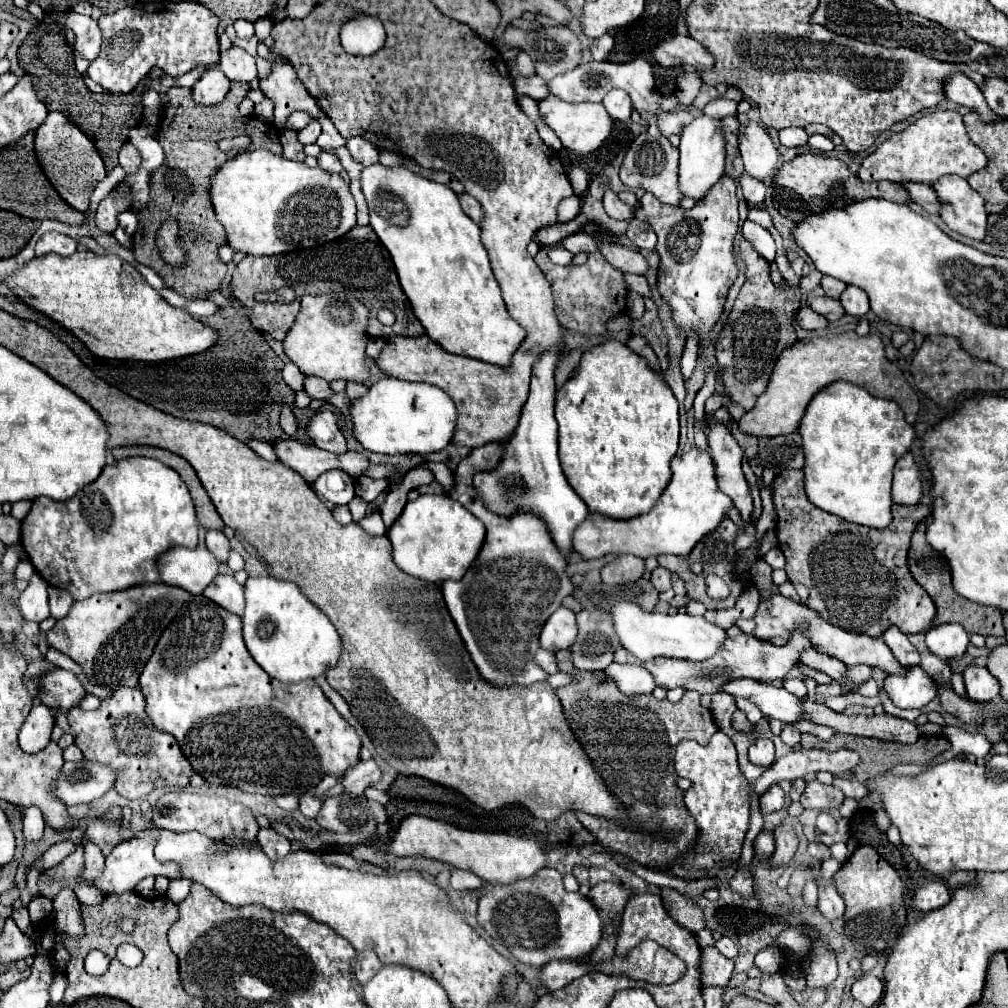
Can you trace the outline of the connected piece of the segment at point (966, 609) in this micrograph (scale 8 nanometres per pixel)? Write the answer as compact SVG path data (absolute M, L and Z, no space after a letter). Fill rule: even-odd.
M920 521L914 529L912 535L912 543L910 543L910 551L908 551L908 567L912 577L926 589L926 593L932 597L934 605L936 605L936 617L934 623L960 623L970 635L972 633L980 633L984 637L994 635L994 637L1004 637L1004 627L1002 627L1002 613L996 607L988 607L988 605L978 605L972 603L964 597L960 597L954 587L952 587L952 577L950 577L950 569L944 561L942 555L938 555L926 541L926 521Z

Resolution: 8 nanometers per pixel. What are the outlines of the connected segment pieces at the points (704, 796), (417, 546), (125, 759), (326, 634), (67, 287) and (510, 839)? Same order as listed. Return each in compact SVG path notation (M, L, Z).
M718 731L710 743L698 745L696 741L684 739L676 747L676 757L674 757L676 773L680 777L686 777L692 781L692 787L684 793L684 803L688 813L694 817L696 827L698 827L698 837L696 845L686 853L680 863L672 863L672 871L678 877L686 879L702 879L708 877L708 871L722 859L732 859L738 861L742 843L746 837L746 831L750 827L750 795L762 795L772 783L780 781L782 777L770 767L762 777L758 777L754 783L746 781L746 777L738 769L736 761L736 747L732 739Z
M420 495L418 499L408 501L404 511L396 519L396 523L392 523L392 529L388 529L394 563L408 575L430 581L430 583L442 583L446 579L464 577L464 571L472 565L472 561L476 559L476 555L484 543L484 535L486 535L486 529L484 529L482 521L478 517L474 517L458 501L452 501L448 495Z
M120 687L94 711L74 707L68 711L68 723L84 759L116 769L118 779L114 789L126 799L142 799L160 787L188 787L190 777L194 775L194 769L182 755L176 739L158 731L146 715L140 689Z
M270 575L264 577L248 577L244 583L244 599L246 599L246 611L242 615L244 621L244 641L254 657L254 661L274 679L284 683L298 683L304 679L316 679L324 675L330 667L336 665L340 655L340 637L334 629L334 625L328 621L328 617L296 587L296 583L280 581Z
M76 251L70 257L46 255L34 257L24 267L4 279L4 285L34 311L50 317L68 331L72 331L96 357L102 359L132 359L132 361L168 361L194 353L202 353L216 343L216 333L202 325L198 319L182 311L180 307L168 305L146 279L118 255L106 253L96 255L92 251Z
M424 815L406 817L396 835L388 843L388 853L396 853L400 857L428 857L450 863L456 869L472 871L482 877L486 883L512 883L518 877L532 877L536 871L546 867L546 851L544 847L526 837L514 837L508 833L478 833L458 829L446 821L430 819Z

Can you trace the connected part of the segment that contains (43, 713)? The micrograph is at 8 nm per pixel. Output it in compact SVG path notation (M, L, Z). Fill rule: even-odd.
M34 705L20 729L18 741L24 753L38 753L50 743L50 733L54 727L52 709L46 705Z

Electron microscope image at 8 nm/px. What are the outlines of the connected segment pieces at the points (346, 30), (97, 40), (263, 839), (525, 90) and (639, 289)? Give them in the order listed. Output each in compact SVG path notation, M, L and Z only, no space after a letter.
M354 17L354 21L344 23L340 31L342 47L352 55L372 55L386 39L384 27L374 17Z
M68 11L66 13L66 27L76 35L74 41L74 49L88 61L96 59L96 55L100 53L100 45L102 45L102 33L96 27L94 19Z
M260 829L256 839L270 861L282 861L288 853L292 853L290 841L284 835L278 835L274 829Z
M532 75L530 79L516 79L514 89L518 95L530 95L532 99L540 101L542 97L548 95L548 83L540 75Z
M624 273L624 281L626 281L628 291L636 291L636 293L640 293L642 297L648 297L648 295L650 295L650 289L648 289L648 283L646 283L646 277L644 277L644 275Z

